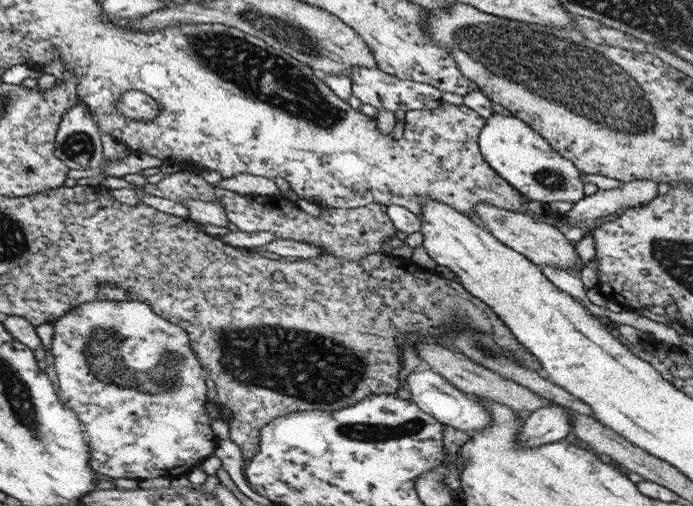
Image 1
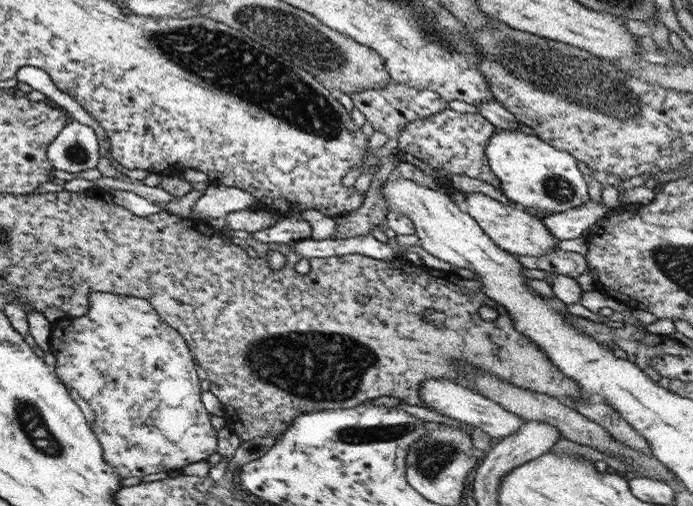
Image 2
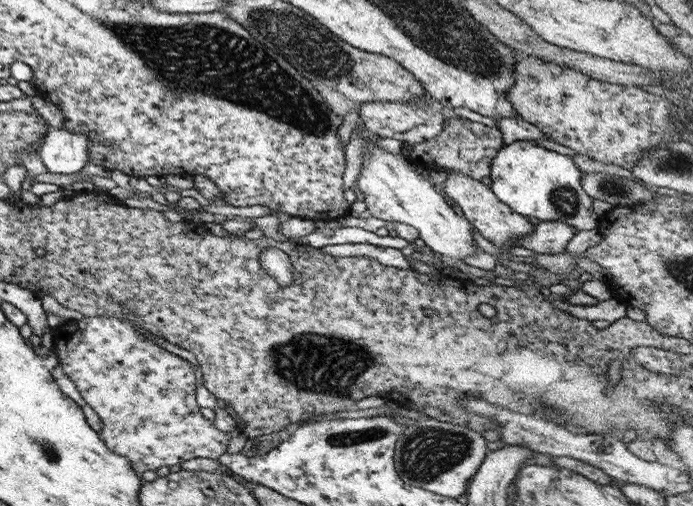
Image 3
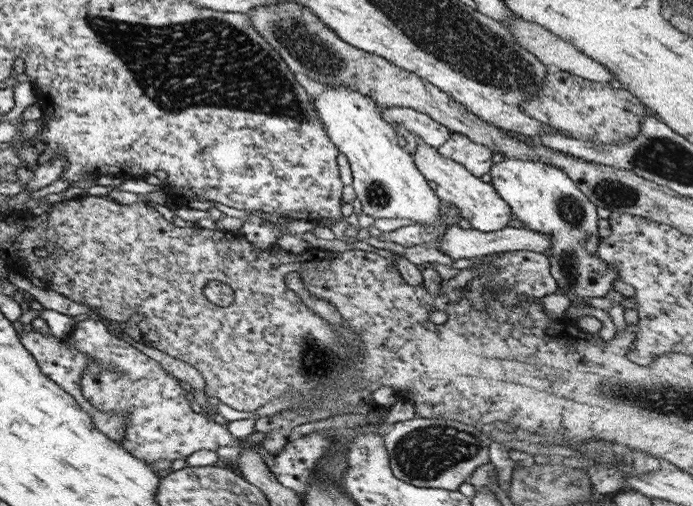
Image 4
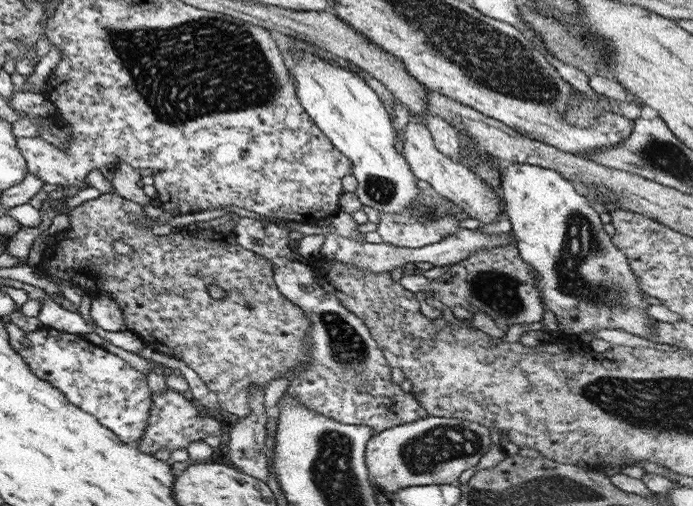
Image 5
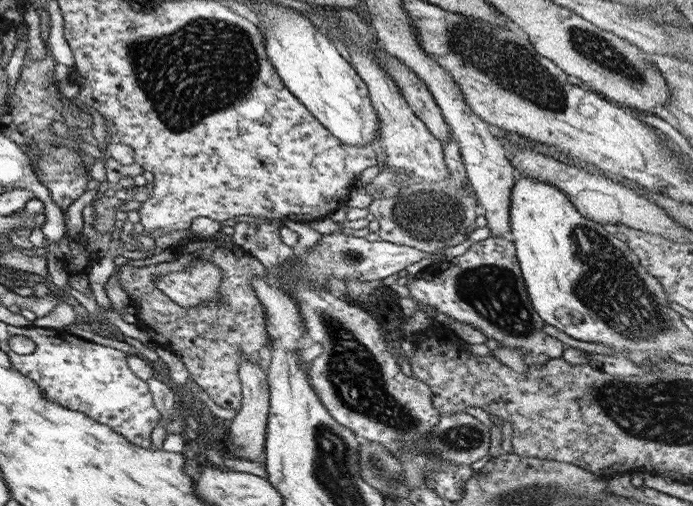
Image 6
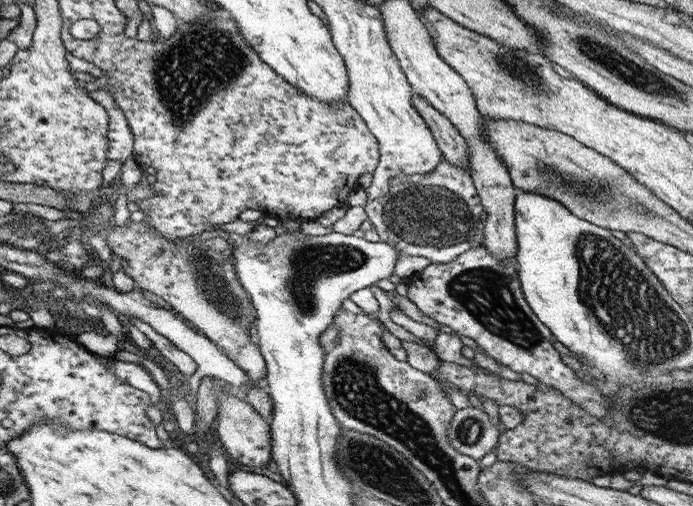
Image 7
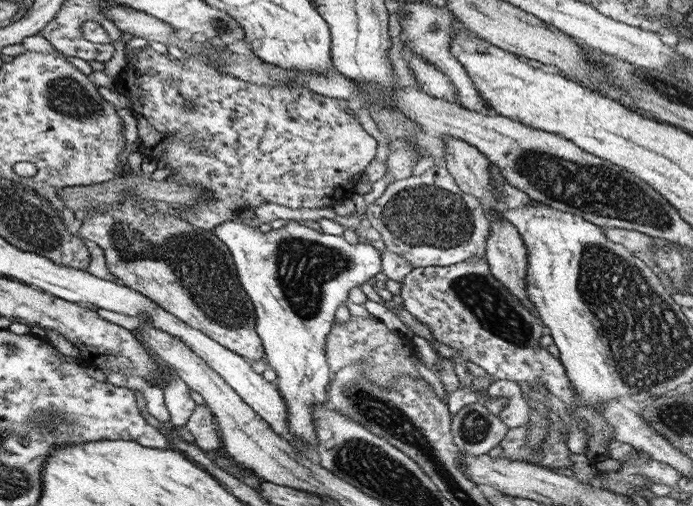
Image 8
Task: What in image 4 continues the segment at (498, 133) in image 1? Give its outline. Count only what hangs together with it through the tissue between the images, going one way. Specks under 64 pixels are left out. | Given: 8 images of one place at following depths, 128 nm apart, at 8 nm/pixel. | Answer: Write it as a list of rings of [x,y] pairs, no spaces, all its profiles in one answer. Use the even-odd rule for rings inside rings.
[[[504,158],[499,163],[492,163],[487,176],[491,177],[491,186],[495,192],[507,203],[514,219],[523,223],[524,229],[535,232],[547,233],[550,236],[550,250],[545,255],[548,258],[550,267],[549,274],[555,279],[558,290],[563,291],[564,296],[570,300],[570,306],[588,305],[581,298],[601,298],[609,289],[612,289],[611,282],[618,280],[617,271],[603,262],[596,256],[596,246],[600,240],[597,235],[597,220],[595,214],[596,206],[589,202],[589,199],[577,188],[577,185],[560,168],[553,165],[534,161],[533,159]]]

